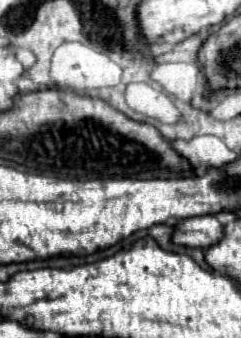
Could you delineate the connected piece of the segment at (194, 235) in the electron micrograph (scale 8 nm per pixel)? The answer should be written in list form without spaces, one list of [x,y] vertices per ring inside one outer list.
[[[211,214],[193,216],[187,220],[181,220],[175,226],[173,242],[181,244],[181,246],[189,246],[189,248],[207,250],[209,246],[217,244],[217,240],[221,240],[221,228],[223,228],[223,224]]]

